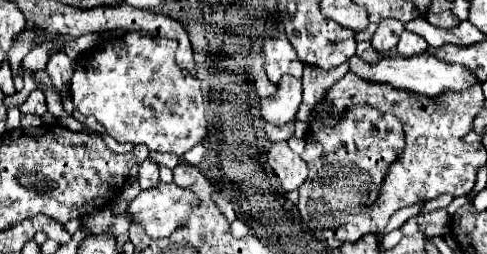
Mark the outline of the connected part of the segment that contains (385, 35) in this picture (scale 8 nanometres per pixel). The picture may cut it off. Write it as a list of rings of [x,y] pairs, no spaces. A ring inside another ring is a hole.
[[[387,18],[387,20],[383,20],[383,22],[377,26],[375,34],[371,36],[371,46],[373,46],[377,52],[387,54],[387,52],[395,50],[397,40],[399,40],[399,36],[401,36],[403,30],[405,30],[403,22],[395,20],[395,18]]]

